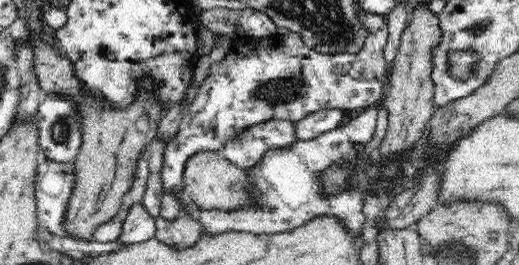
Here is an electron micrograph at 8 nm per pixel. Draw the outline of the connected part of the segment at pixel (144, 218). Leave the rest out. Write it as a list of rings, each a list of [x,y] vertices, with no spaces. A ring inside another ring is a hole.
[[[133,202],[129,204],[129,209],[115,240],[129,245],[145,241],[145,238],[155,235],[155,231],[156,225],[151,213],[145,209],[141,202]]]

